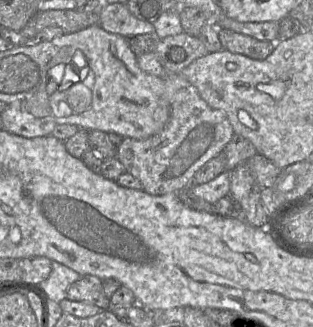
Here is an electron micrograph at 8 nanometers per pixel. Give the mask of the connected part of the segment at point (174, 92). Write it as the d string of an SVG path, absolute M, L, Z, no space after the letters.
M166 73L166 75L163 77L164 87L165 87L165 95L166 95L166 101L169 103L169 110L170 110L170 117L164 128L159 131L157 134L150 136L146 139L133 139L133 138L123 138L120 146L117 150L117 159L124 165L126 172L130 173L132 176L137 178L142 186L143 190L151 195L164 195L167 193L178 193L179 191L182 191L186 187L188 187L196 174L196 172L209 160L220 154L225 146L230 142L231 138L234 135L233 127L226 115L226 113L223 110L214 109L210 107L199 95L197 89L189 82L187 81L183 76L176 73Z

